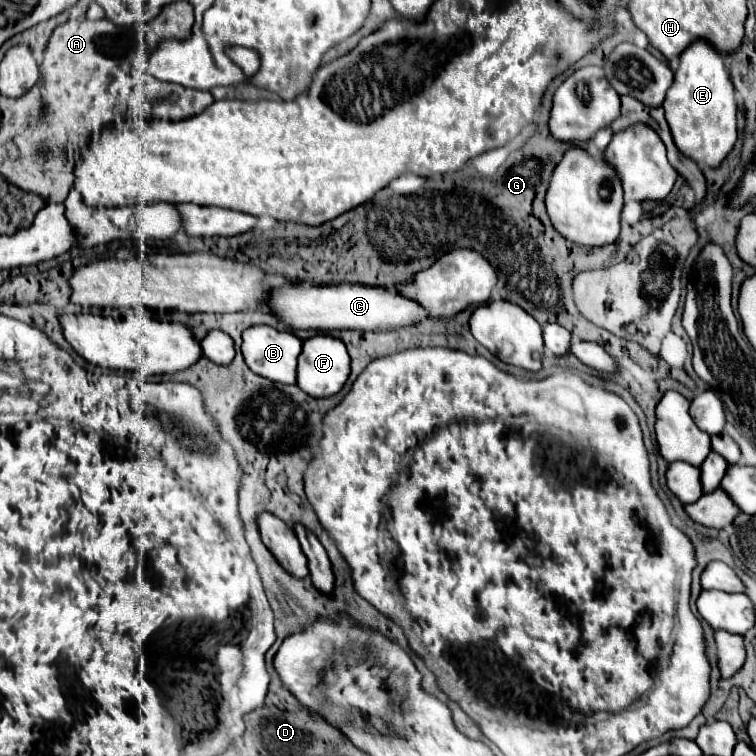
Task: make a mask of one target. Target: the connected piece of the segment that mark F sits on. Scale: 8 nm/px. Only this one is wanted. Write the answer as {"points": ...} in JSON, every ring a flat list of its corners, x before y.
{"points":[[316,335,304,341,302,353,298,357,298,379,296,379,296,385,304,393,312,397,336,395,344,387,348,375,350,375,350,357,346,345,340,339,330,335]]}

